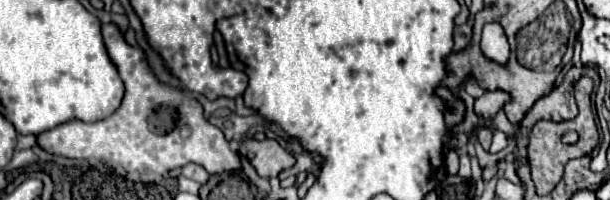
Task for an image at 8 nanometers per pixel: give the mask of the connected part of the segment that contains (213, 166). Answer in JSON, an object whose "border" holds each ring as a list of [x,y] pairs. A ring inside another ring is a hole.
{"border":[[[105,23],[103,25],[103,39],[107,45],[107,51],[113,59],[113,63],[119,69],[119,75],[125,83],[125,97],[121,101],[121,107],[107,119],[95,121],[95,123],[85,123],[79,119],[67,121],[63,125],[57,125],[37,137],[37,143],[49,151],[57,153],[61,157],[69,159],[99,159],[105,163],[117,163],[129,173],[167,173],[173,169],[181,169],[187,163],[197,163],[203,165],[211,175],[221,173],[221,171],[235,171],[241,169],[239,155],[231,151],[229,143],[225,141],[221,129],[211,125],[203,117],[203,107],[197,99],[189,97],[181,89],[173,89],[165,83],[161,83],[155,73],[151,71],[143,49],[131,47],[119,27],[115,23]],[[161,105],[171,105],[181,113],[181,119],[177,127],[165,135],[157,135],[149,129],[147,117],[153,113],[153,109]]]}

